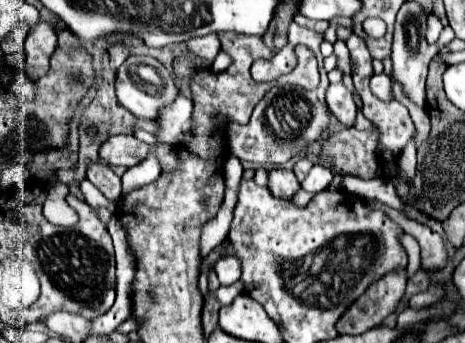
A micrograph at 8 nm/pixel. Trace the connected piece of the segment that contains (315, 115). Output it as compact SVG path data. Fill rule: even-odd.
M294 21L288 29L288 42L291 45L306 45L314 51L316 59L318 59L318 67L320 67L320 85L316 91L304 91L300 87L272 87L266 97L256 105L252 119L248 121L248 125L238 125L234 121L230 121L226 125L226 137L228 137L228 145L230 145L230 153L236 155L242 161L250 161L250 163L286 163L290 161L294 155L298 155L306 145L318 141L324 133L324 129L328 127L328 107L326 107L326 87L328 87L328 77L324 71L324 57L320 55L320 43L324 41L324 33L316 33L310 31L306 27L300 27Z

